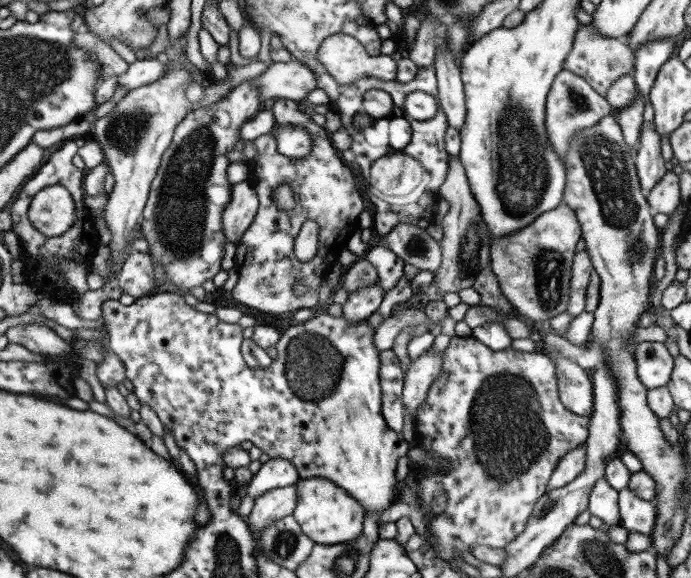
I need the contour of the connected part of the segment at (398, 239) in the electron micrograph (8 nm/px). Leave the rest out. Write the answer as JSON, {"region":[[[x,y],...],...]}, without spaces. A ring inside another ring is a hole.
{"region":[[[399,222],[380,238],[380,242],[404,264],[411,264],[419,270],[435,273],[440,265],[440,242],[416,225]]]}

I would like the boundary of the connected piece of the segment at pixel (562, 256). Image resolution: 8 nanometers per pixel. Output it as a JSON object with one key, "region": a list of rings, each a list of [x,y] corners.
{"region":[[[565,205],[539,214],[531,224],[509,236],[490,241],[490,263],[503,296],[519,314],[543,322],[564,313],[569,300],[570,271],[576,242],[581,237],[575,213]]]}

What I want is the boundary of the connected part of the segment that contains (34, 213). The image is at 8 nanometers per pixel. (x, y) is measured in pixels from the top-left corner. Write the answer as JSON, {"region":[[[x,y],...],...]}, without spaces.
{"region":[[[53,184],[31,197],[27,216],[34,232],[61,236],[75,220],[75,203],[64,186]]]}

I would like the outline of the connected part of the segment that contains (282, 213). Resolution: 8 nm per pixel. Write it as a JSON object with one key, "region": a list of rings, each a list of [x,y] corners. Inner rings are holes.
{"region":[[[278,98],[271,101],[267,106],[271,113],[273,113],[276,124],[273,126],[271,132],[263,134],[253,141],[255,157],[247,162],[250,167],[250,180],[253,183],[255,194],[257,194],[258,198],[258,209],[247,230],[241,234],[238,242],[231,247],[234,253],[234,267],[237,269],[237,276],[239,278],[237,278],[237,284],[230,290],[230,294],[237,303],[244,304],[249,308],[255,308],[255,310],[269,314],[283,314],[283,312],[310,308],[314,304],[317,304],[317,293],[315,292],[317,292],[317,288],[322,284],[333,263],[336,262],[337,254],[345,248],[349,237],[361,230],[358,226],[358,214],[363,210],[363,202],[359,192],[355,189],[353,175],[351,175],[349,167],[340,159],[340,152],[330,142],[329,133],[309,119],[309,116],[312,114],[313,105],[307,102],[307,99],[292,101]],[[280,126],[299,126],[300,128],[305,128],[307,133],[310,134],[312,141],[311,155],[304,158],[289,158],[279,154],[274,140],[274,128],[280,128]],[[283,183],[289,185],[291,194],[293,194],[295,206],[291,207],[291,209],[279,209],[277,203],[273,201],[273,195],[271,195],[273,194],[273,188]],[[305,220],[313,220],[319,226],[319,238],[317,239],[317,249],[315,249],[313,258],[301,262],[293,254],[293,243],[295,236],[297,236],[301,228],[301,224]],[[295,280],[305,285],[307,292],[313,293],[294,296],[291,285],[293,285],[292,283]]]}

